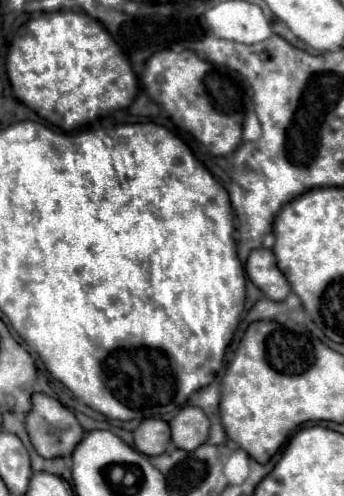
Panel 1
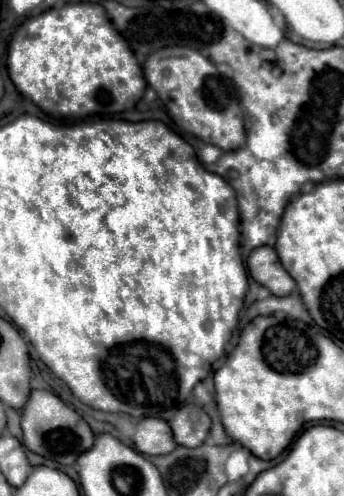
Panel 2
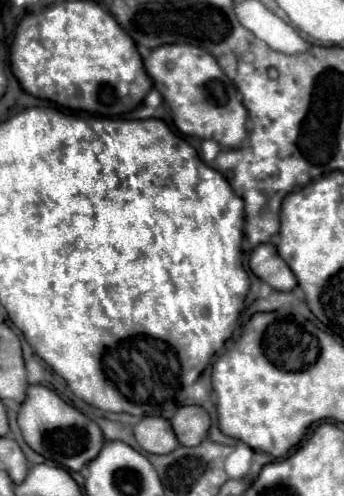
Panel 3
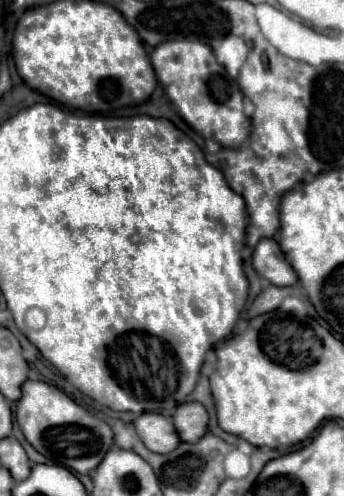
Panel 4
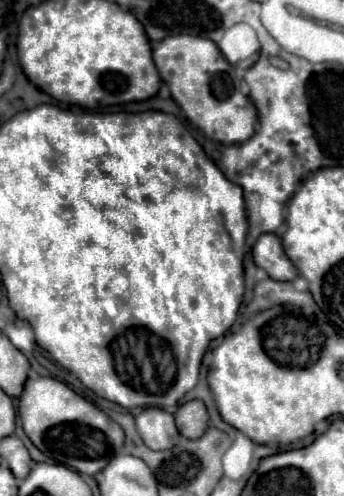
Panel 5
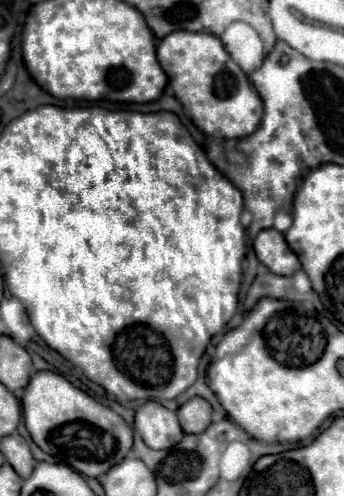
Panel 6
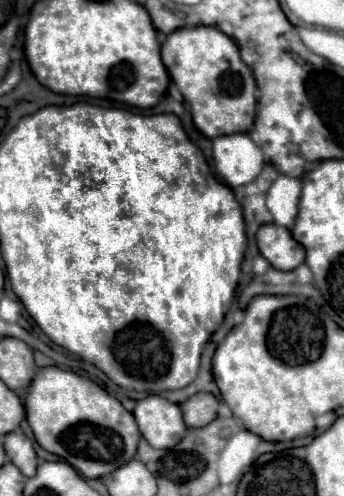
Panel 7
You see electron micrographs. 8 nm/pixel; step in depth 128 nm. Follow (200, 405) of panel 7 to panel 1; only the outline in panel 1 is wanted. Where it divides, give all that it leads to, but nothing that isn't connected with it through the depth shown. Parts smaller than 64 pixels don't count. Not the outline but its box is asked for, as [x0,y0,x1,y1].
[170,406,210,452]

